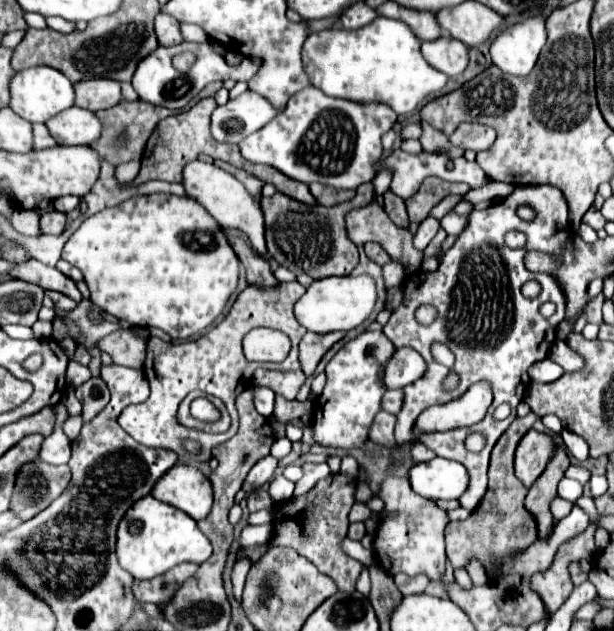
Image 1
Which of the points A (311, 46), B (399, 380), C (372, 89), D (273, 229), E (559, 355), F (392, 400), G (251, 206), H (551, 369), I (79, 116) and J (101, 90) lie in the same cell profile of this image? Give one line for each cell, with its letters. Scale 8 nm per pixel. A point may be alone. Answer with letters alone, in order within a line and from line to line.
A C
B
D
E
F
G
H
I
J

